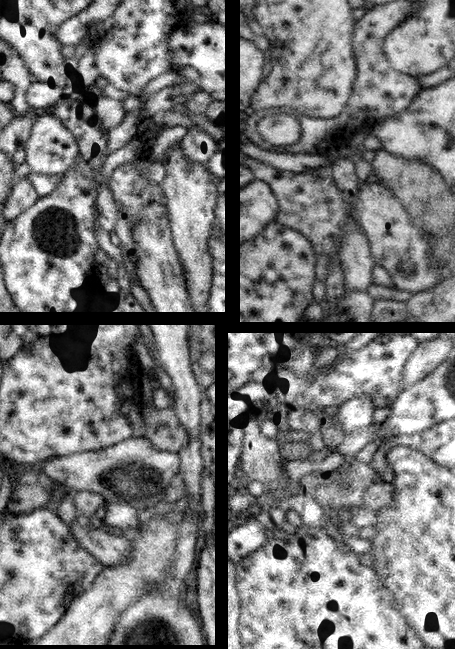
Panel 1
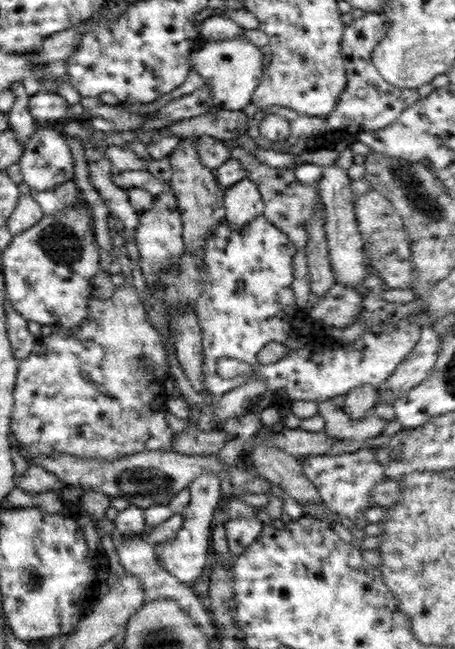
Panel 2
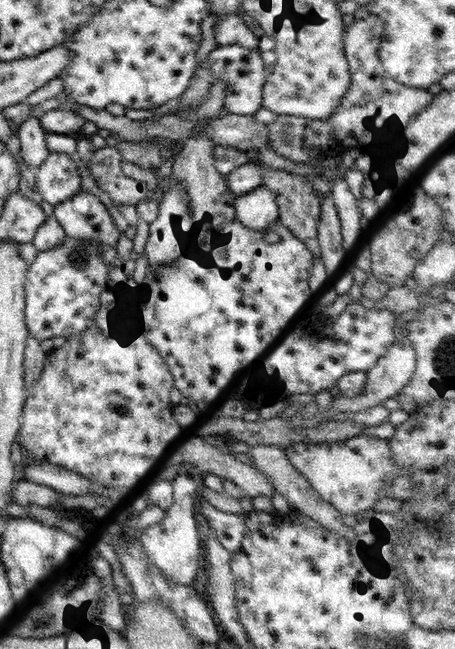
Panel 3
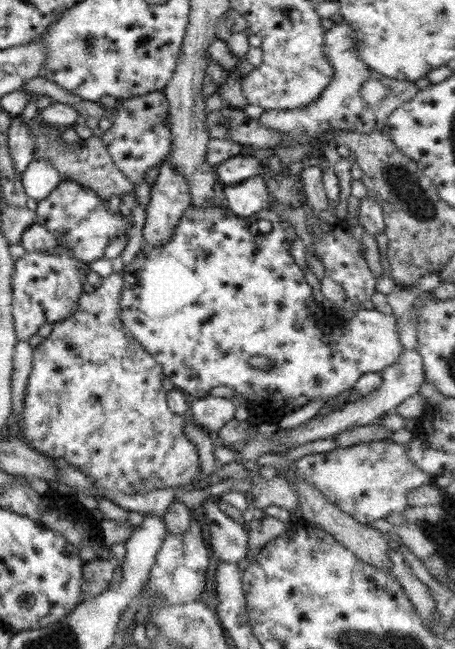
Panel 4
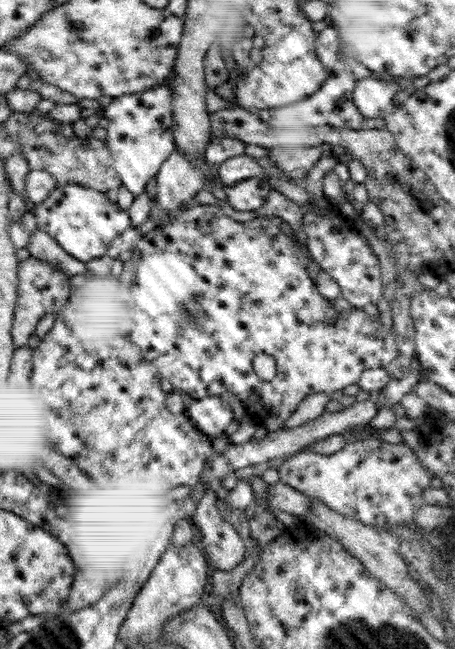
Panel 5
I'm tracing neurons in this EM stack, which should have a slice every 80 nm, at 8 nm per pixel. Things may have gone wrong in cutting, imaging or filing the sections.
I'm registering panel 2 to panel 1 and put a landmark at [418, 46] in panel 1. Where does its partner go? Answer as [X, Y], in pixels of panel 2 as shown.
[407, 60]

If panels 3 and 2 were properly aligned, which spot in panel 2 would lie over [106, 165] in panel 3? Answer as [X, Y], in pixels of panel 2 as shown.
[95, 153]

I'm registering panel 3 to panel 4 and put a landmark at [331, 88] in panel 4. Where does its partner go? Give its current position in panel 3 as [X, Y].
[343, 91]

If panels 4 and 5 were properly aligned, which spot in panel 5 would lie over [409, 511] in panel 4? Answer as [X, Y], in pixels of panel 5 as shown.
[409, 511]

